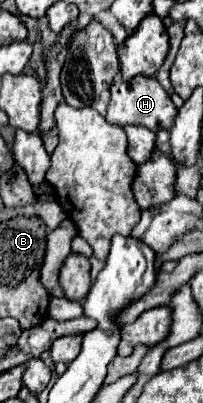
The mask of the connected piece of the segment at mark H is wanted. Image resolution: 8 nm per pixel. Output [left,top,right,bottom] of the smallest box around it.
[105,77,173,131]

